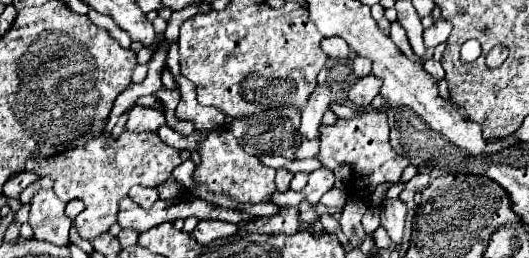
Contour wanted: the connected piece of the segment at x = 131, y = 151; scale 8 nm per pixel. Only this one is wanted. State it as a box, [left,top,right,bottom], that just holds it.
[25,130,181,240]

